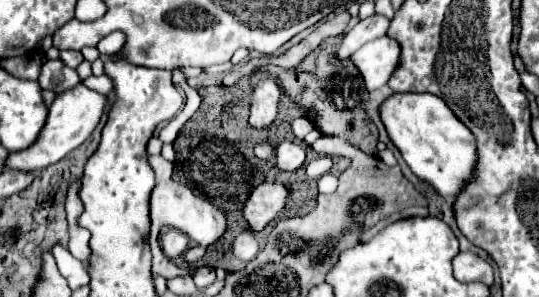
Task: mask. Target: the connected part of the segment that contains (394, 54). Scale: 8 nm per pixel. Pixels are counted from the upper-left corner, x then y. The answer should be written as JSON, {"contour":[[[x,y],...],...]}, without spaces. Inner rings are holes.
{"contour":[[[382,36],[364,44],[350,56],[350,60],[364,78],[366,90],[376,90],[382,88],[396,70],[396,64],[400,62],[400,46],[392,38]]]}

